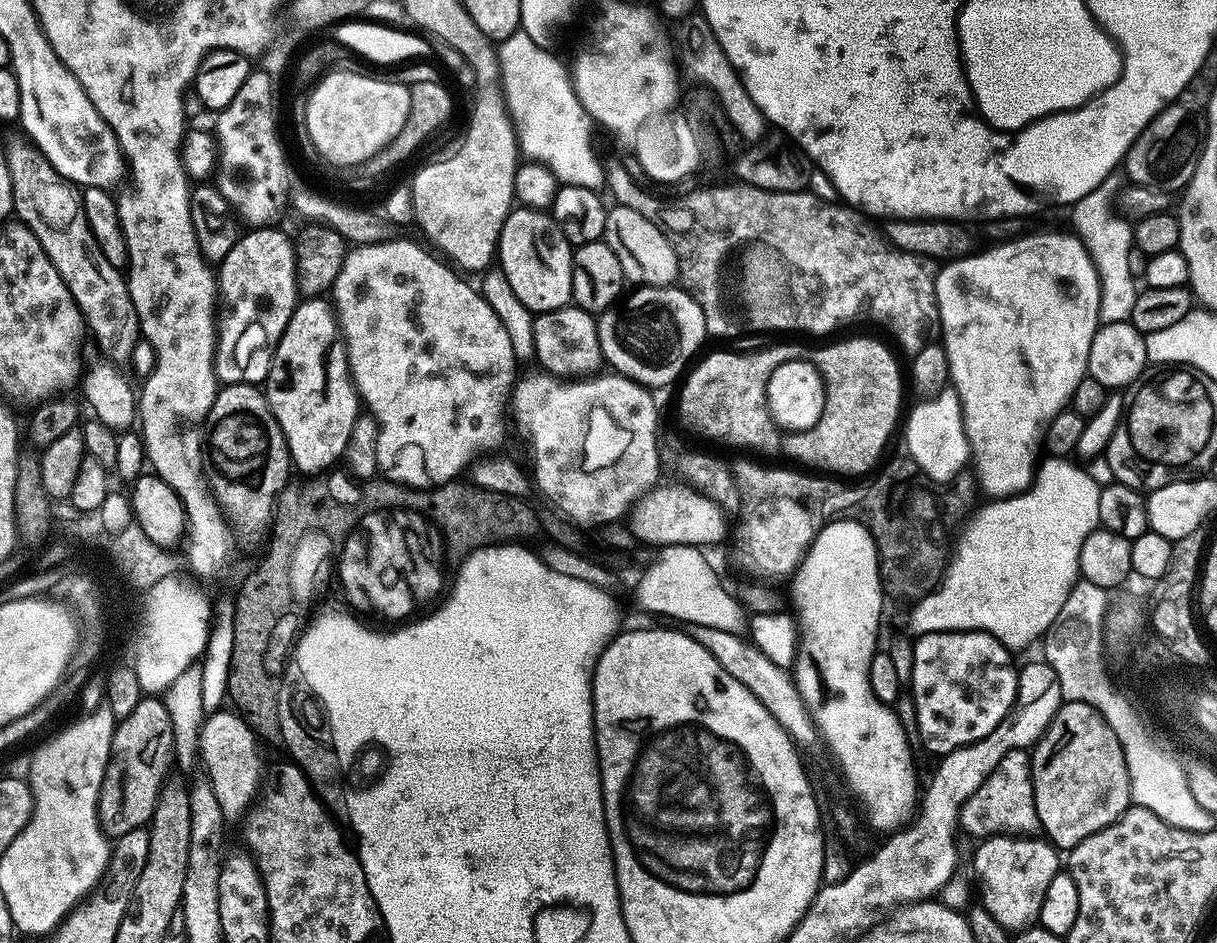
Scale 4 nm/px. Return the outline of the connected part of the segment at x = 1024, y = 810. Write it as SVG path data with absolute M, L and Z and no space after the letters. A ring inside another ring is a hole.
M1025 749L1010 750L1002 762L993 770L990 782L982 786L978 796L970 794L960 810L959 827L964 828L975 838L1006 835L1032 838L1041 831L1038 810L1034 806L1034 790L1032 789L1032 761Z

